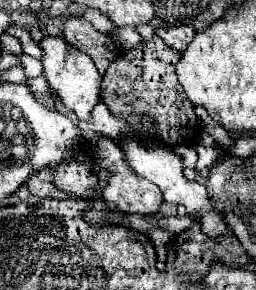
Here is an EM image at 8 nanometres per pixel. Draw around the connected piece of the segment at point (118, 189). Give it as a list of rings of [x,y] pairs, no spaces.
[[[101,138],[95,146],[95,162],[105,162],[105,168],[111,172],[111,180],[107,186],[101,188],[101,198],[105,202],[105,210],[107,212],[119,212],[123,216],[129,214],[155,214],[163,204],[163,196],[161,190],[153,182],[137,176],[123,158],[123,150],[119,150],[119,146],[115,146],[115,140],[107,140]]]

